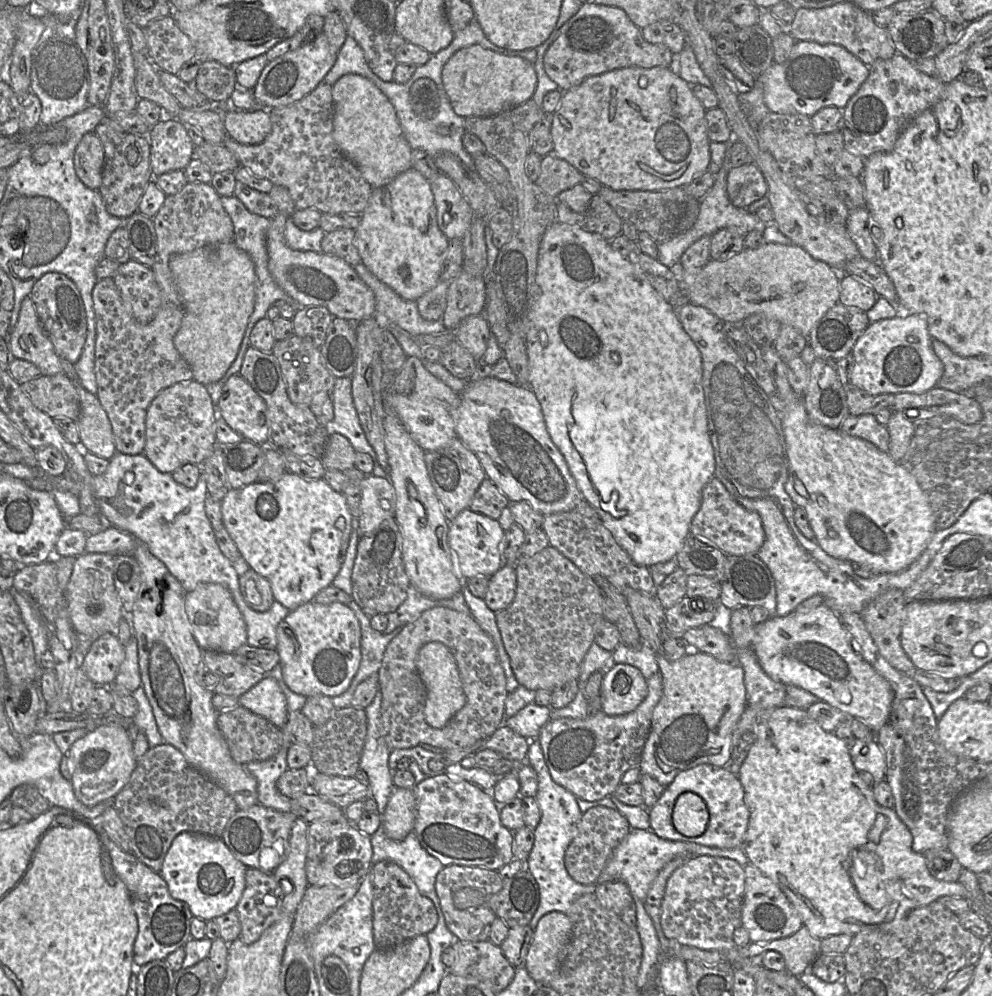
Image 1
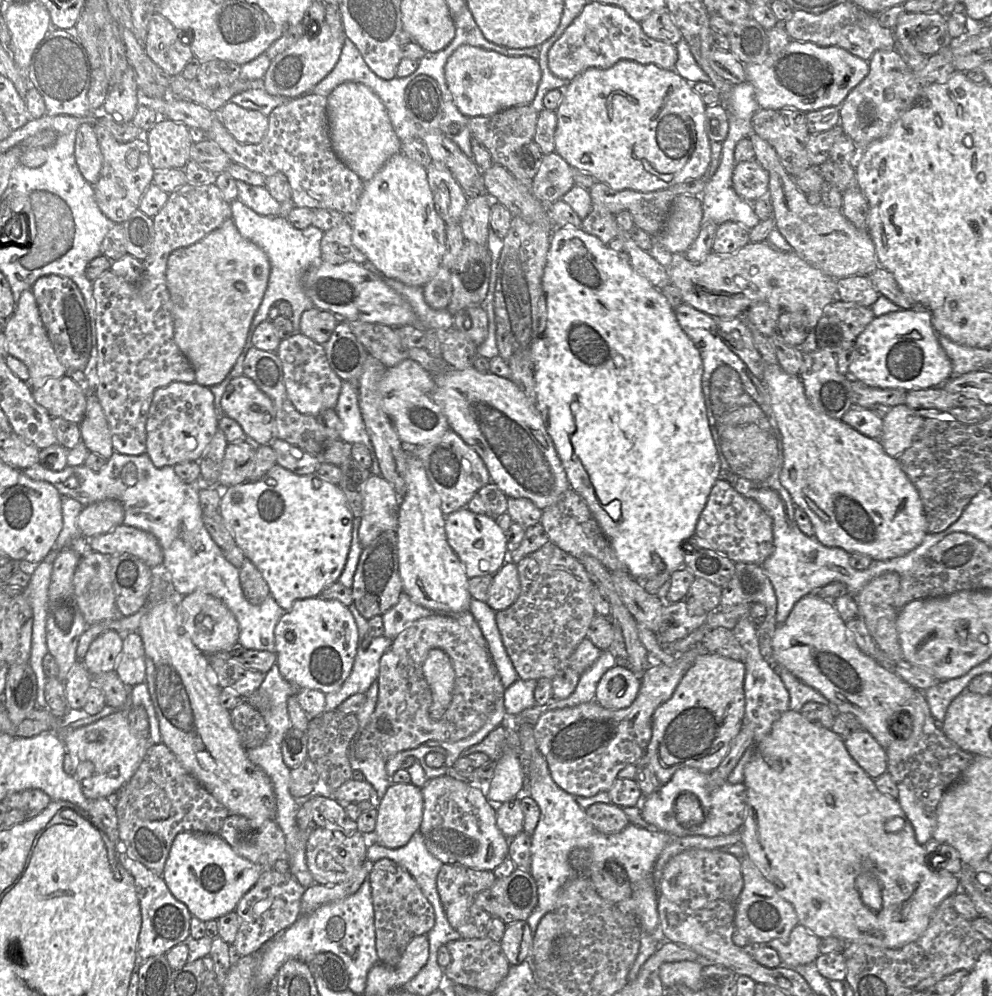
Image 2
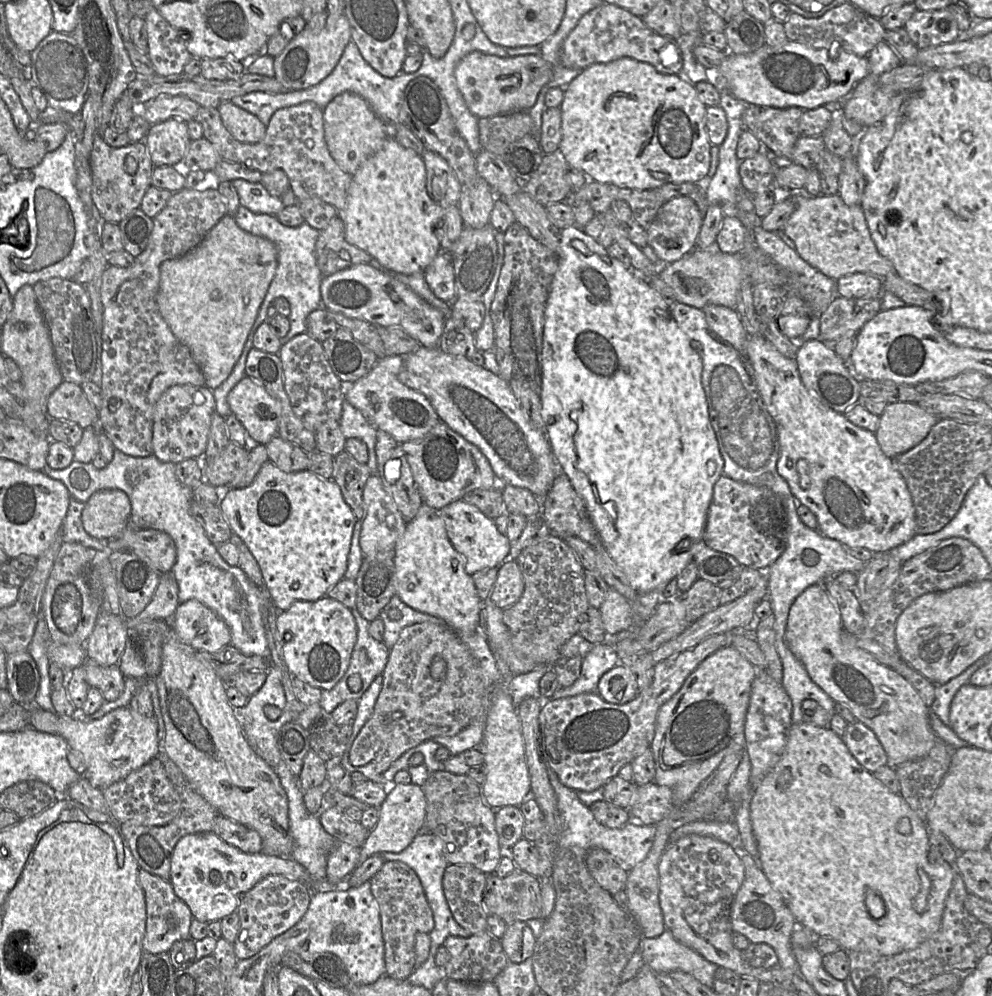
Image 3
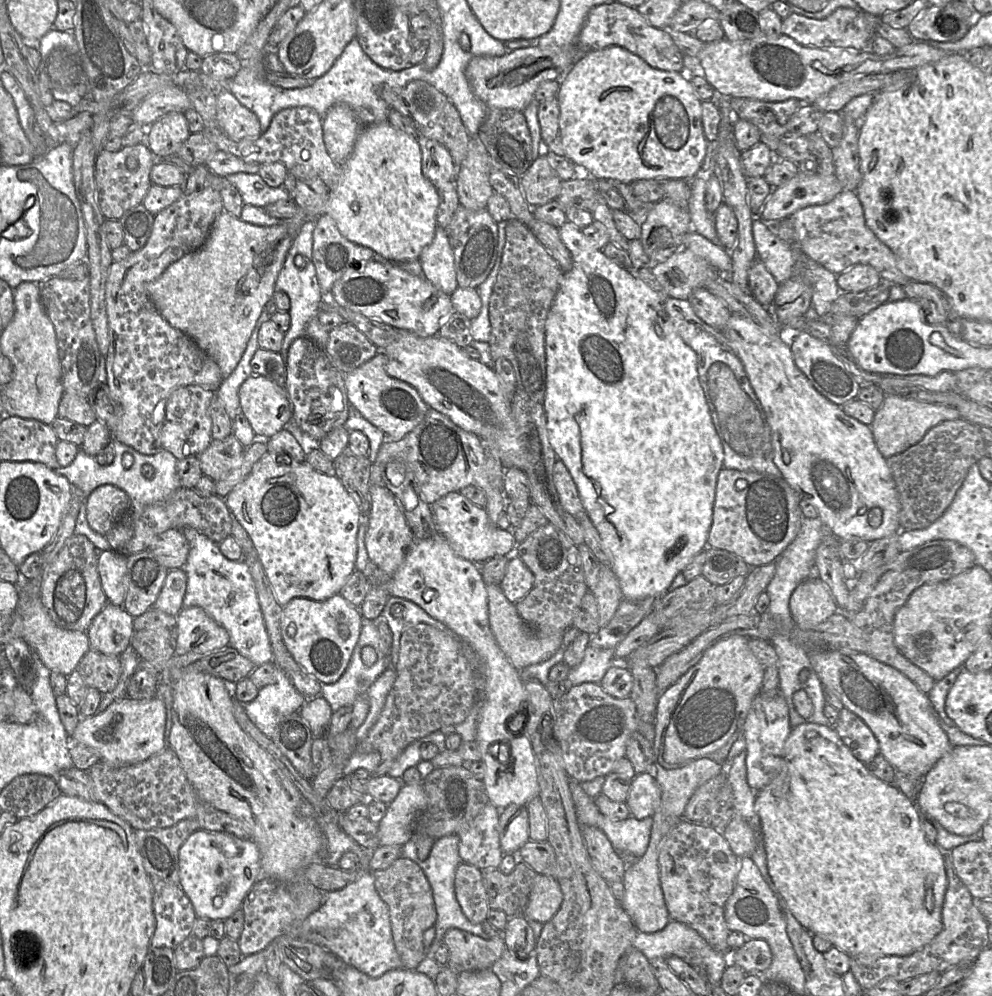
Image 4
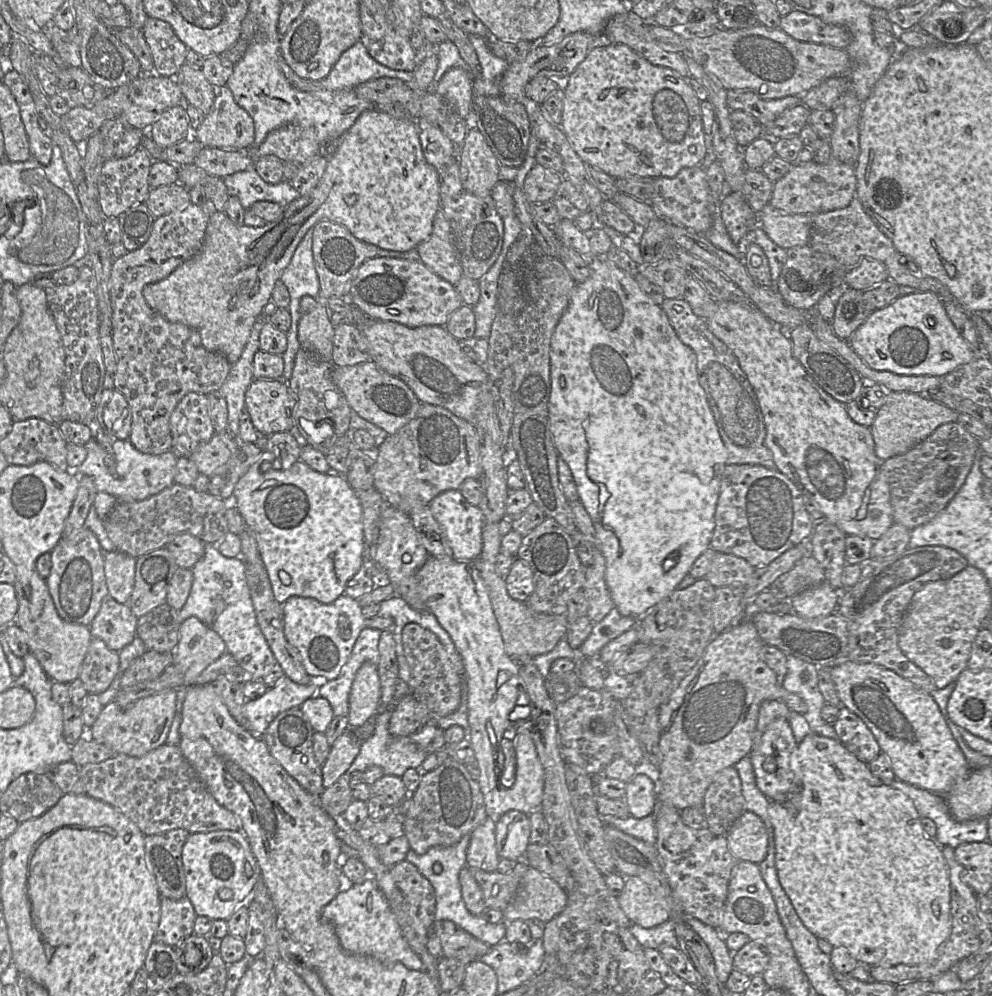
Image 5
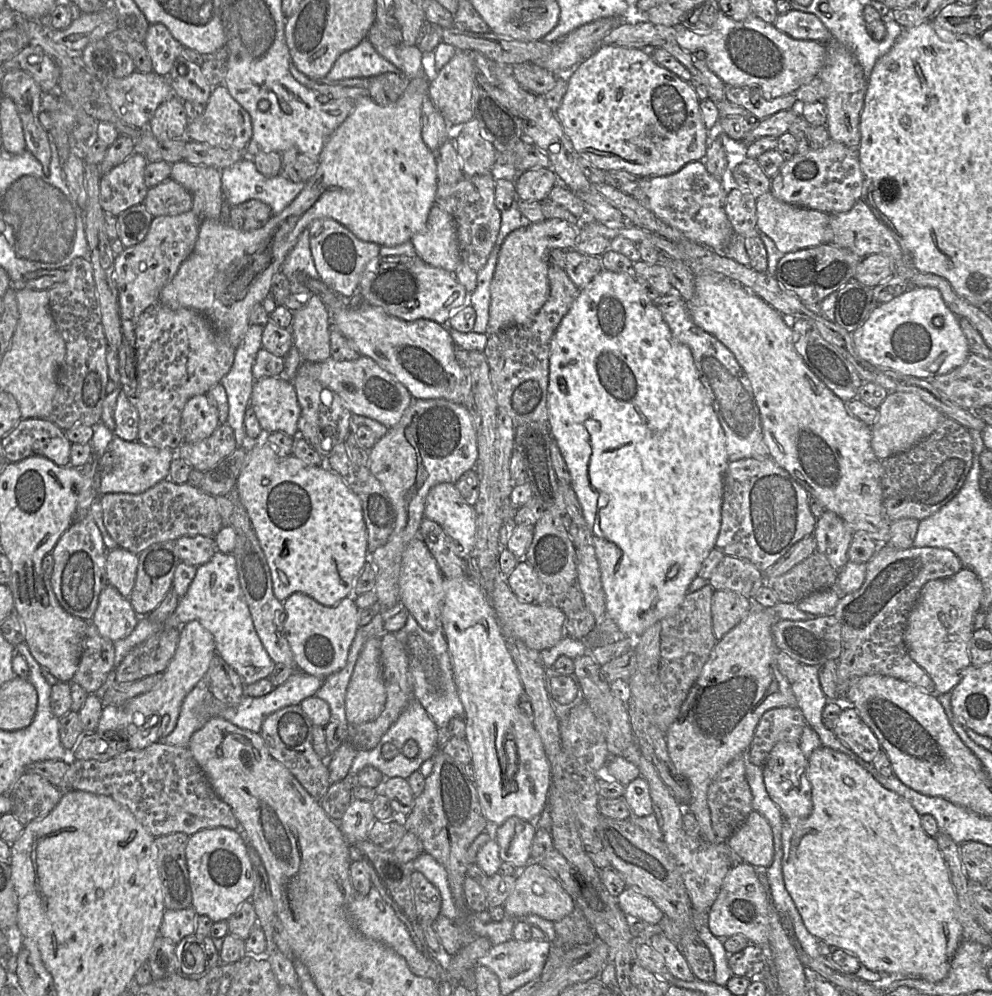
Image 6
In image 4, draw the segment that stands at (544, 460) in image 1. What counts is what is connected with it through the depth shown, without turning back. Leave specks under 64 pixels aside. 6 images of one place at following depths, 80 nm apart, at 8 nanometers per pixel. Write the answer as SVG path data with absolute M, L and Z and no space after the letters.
M396 329L394 339L381 351L388 356L388 375L414 387L430 408L447 416L461 429L477 435L483 444L493 442L505 469L527 469L528 454L513 417L511 400L504 394L491 366L471 359L462 348L438 334L420 337Z

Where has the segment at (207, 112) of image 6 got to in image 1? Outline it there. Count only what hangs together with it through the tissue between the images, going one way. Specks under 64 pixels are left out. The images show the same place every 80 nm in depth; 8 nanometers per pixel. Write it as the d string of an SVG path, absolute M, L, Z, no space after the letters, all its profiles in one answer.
M230 108L223 114L223 122L228 136L245 145L262 143L272 130L268 109L236 110Z

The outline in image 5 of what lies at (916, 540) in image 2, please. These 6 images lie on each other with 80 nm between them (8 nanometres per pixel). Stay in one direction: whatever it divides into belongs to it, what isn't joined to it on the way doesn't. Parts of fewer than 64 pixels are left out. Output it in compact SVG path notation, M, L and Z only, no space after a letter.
M718 302L715 314L707 320L707 324L712 333L724 342L734 353L741 369L745 372L759 402L764 425L766 428L765 445L772 452L773 460L777 465L777 470L785 474L804 495L812 495L817 501L819 509L824 518L835 524L846 535L858 535L871 539L879 539L894 523L892 507L890 502L889 485L884 477L884 461L875 453L875 443L871 429L853 421L847 413L845 404L835 400L827 394L806 371L803 365L795 358L791 340L781 332L779 325L771 321L755 305L741 305L734 302Z

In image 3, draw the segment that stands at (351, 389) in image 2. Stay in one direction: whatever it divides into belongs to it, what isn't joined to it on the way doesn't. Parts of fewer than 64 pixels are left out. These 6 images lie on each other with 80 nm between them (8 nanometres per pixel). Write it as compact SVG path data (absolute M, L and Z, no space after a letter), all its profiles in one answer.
M345 398L342 404L340 427L346 439L359 438L368 447L367 465L372 473L377 473L376 441L377 428Z

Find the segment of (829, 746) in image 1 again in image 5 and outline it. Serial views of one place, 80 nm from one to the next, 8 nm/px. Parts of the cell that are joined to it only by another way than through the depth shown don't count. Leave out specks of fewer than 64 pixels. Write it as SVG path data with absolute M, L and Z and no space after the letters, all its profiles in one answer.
M813 732L808 734L800 743L797 744L796 748L794 749L791 755L790 766L795 775L800 780L801 790L800 792L790 796L786 800L770 801L770 805L768 807L768 814L774 830L775 867L777 870L778 879L805 927L817 938L822 938L829 942L834 948L845 948L848 951L848 953L858 961L858 963L865 963L868 966L891 967L898 964L918 965L932 961L935 958L935 954L938 947L949 937L951 933L952 920L950 911L950 875L948 865L945 861L945 858L941 850L941 846L935 841L934 838L930 838L925 834L921 822L922 817L918 813L913 801L900 790L895 789L892 786L880 781L875 775L873 775L866 763L864 763L860 759L858 759L854 754L852 754L839 740L820 736Z

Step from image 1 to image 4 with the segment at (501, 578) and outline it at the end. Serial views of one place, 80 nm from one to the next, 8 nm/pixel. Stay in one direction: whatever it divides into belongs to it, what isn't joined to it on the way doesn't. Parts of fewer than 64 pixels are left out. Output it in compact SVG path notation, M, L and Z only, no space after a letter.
M516 548L513 554L506 554L508 564L506 573L499 584L507 599L517 603L530 592L534 583L534 575L523 560L517 556Z

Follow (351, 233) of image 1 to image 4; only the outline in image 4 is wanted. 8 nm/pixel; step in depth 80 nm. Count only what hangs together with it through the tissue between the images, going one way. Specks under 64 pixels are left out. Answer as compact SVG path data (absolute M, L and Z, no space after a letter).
M322 214L313 231L313 262L323 298L330 297L334 283L352 266L372 260L376 252L345 238L335 220Z

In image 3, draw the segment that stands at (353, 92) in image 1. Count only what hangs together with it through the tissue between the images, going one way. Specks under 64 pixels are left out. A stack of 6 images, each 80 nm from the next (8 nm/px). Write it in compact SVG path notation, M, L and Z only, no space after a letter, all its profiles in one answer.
M343 92L333 98L323 109L324 136L328 150L346 173L354 175L360 166L374 155L386 139L393 137L365 99L353 92Z

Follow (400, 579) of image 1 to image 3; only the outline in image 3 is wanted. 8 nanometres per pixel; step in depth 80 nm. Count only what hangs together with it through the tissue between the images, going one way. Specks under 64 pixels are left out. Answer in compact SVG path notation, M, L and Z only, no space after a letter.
M395 550L366 555L356 577L356 608L369 622L380 613L396 592Z

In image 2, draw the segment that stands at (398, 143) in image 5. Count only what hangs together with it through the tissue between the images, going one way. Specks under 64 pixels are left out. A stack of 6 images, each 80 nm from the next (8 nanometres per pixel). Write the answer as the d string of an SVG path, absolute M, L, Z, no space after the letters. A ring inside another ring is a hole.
M399 152L391 156L369 181L356 211L349 217L352 226L352 243L387 277L410 286L424 286L441 266L446 248L445 221L438 214L427 179L427 168ZM227 219L218 229L212 231L199 243L187 248L177 249L169 255L166 269L166 282L170 294L171 313L174 320L174 341L191 363L195 371L195 382L197 384L210 389L223 382L233 369L238 357L243 351L250 326L263 300L268 285L270 270L271 267L267 254L258 245L241 236L233 219Z

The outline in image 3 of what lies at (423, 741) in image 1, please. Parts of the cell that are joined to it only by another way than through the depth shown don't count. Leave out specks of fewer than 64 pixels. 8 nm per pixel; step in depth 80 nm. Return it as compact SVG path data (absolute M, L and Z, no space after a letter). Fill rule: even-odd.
M422 622L405 627L390 649L382 677L383 685L373 714L361 729L350 751L350 761L354 766L372 762L378 773L384 773L402 754L423 741L435 737L452 737L460 733L476 717L481 706L488 712L490 710L488 688L485 687L479 660L450 626ZM436 656L442 657L447 663L447 674L443 681L433 679L430 674L430 665Z

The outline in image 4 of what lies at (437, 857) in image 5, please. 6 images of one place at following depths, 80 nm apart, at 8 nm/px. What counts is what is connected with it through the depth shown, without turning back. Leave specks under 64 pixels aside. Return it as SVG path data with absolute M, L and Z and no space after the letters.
M457 835L444 836L438 839L434 843L429 856L425 860L419 859L417 855L416 845L410 839L405 845L402 846L401 857L408 858L414 861L423 870L433 891L433 898L437 912L437 920L435 923L435 938L432 945L428 948L426 956L415 970L419 973L427 975L432 980L435 980L435 978L441 971L442 965L437 963L434 955L440 943L444 943L444 935L449 929L457 928L469 932L471 934L480 936L484 939L491 939L494 936L503 932L495 929L487 921L480 924L471 923L463 913L461 906L457 901L454 885L455 872L458 865L462 863L462 860L459 856L459 838Z

